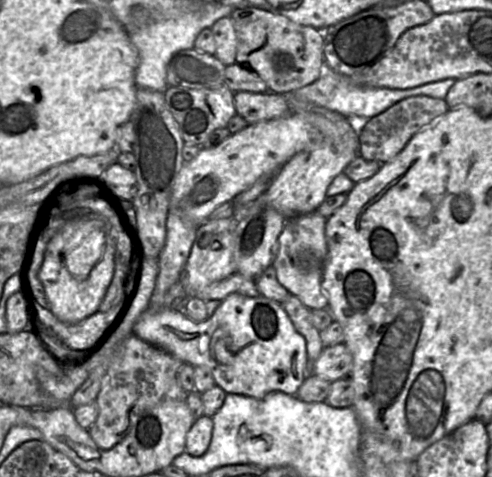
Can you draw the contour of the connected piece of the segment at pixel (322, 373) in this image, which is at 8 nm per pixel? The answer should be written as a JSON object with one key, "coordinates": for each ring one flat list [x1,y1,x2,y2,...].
{"coordinates":[[342,344,324,348,318,359,310,365,311,374,330,383,348,377,353,367,353,357]]}

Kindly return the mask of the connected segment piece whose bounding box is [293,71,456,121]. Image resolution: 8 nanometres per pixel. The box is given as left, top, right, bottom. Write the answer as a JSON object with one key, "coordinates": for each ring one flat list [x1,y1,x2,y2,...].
{"coordinates":[[324,71,316,82,294,91,293,94,300,101,310,102,337,111,349,119,364,121,374,118,401,100,409,97,424,95,445,99,449,89,456,82,455,79,450,78,421,85,412,89,360,88,348,85,346,80,347,77,350,76,342,76,332,71]]}

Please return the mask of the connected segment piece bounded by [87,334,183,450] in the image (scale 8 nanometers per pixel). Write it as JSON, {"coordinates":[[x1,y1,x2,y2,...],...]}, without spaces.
{"coordinates":[[133,334,121,342,113,354,95,400,99,408,97,419,87,430,95,444,102,450,109,450,118,444,140,413,163,400,182,365,183,362,170,353]]}

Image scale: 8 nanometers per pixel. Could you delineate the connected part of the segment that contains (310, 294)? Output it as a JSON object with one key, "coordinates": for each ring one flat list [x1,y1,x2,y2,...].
{"coordinates":[[311,212,286,220,278,238,278,253,272,264,279,283,310,310,328,309,328,299,322,289,324,264,328,253,325,236,327,218]]}

